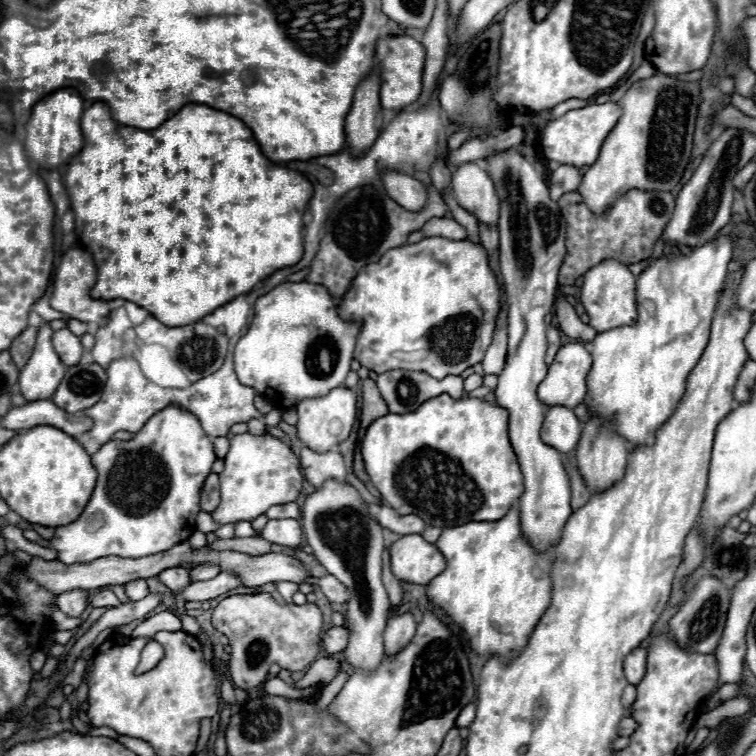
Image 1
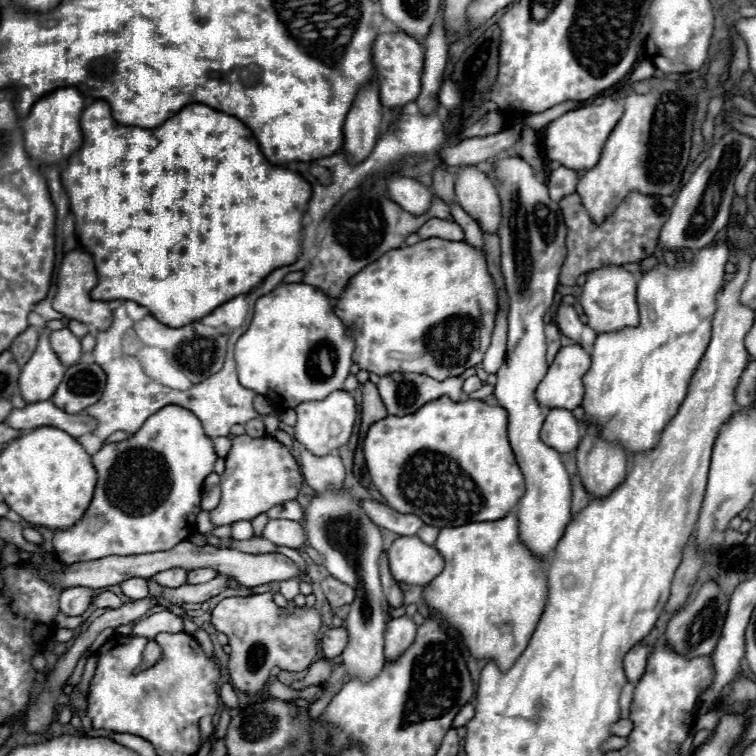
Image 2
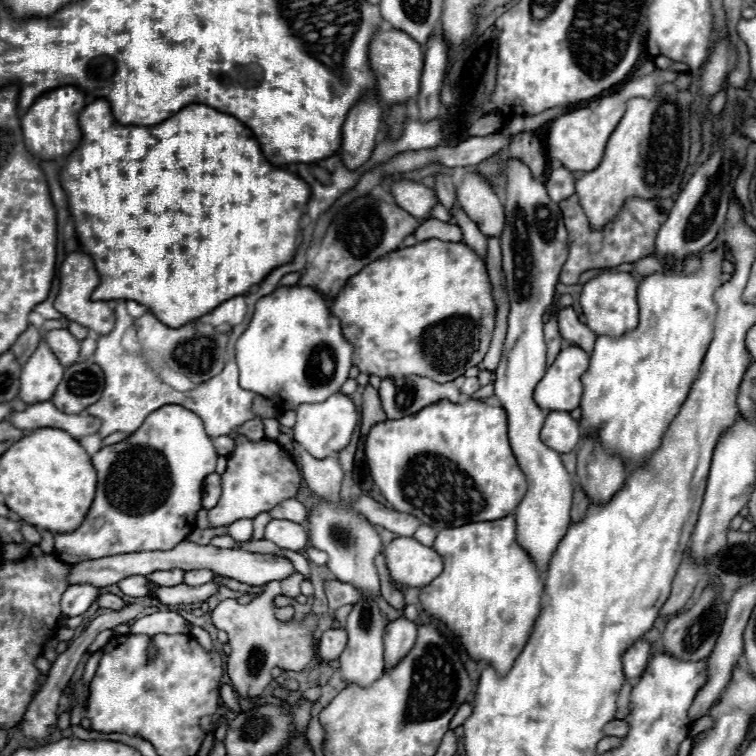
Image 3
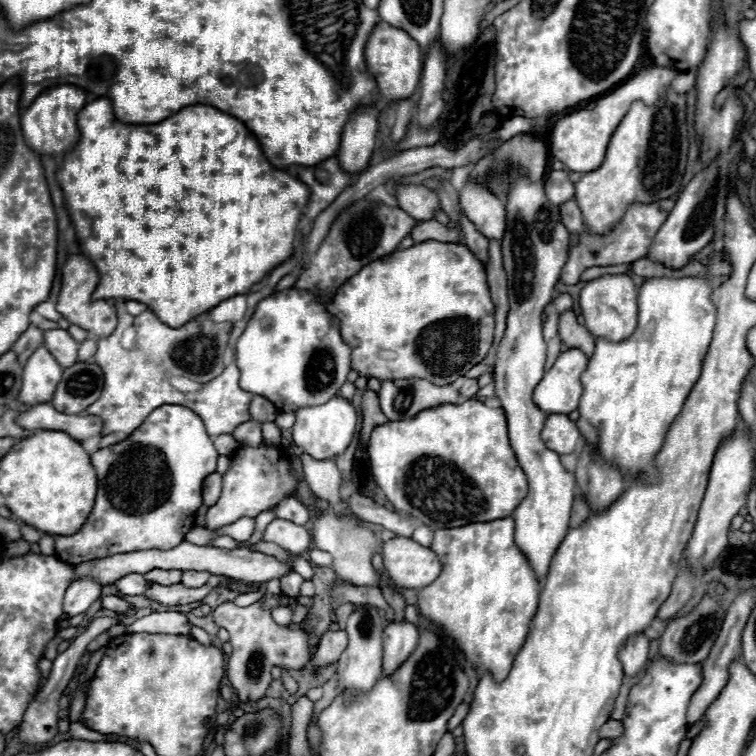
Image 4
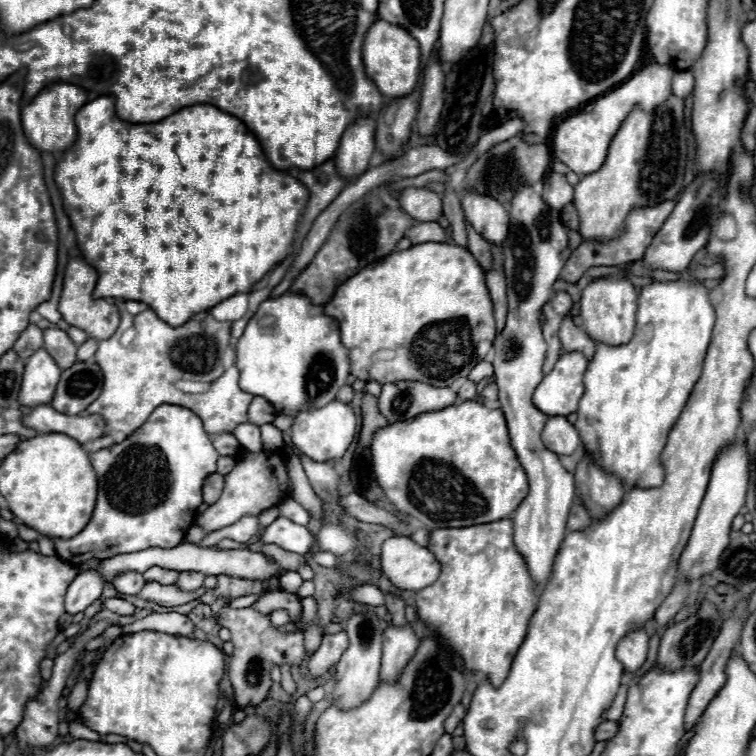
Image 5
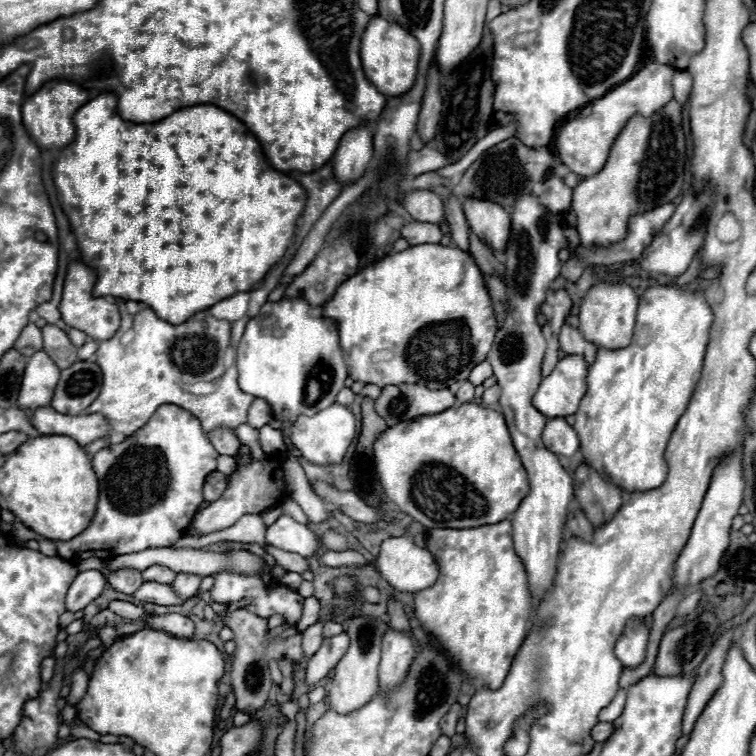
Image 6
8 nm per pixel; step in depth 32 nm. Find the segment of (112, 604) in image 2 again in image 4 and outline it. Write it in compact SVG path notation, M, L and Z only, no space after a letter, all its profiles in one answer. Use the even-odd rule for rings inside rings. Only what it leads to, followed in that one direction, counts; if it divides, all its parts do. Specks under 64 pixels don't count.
M100 596L100 600L102 600L102 608L114 610L114 612L126 612L132 608L126 600L122 600L118 596Z

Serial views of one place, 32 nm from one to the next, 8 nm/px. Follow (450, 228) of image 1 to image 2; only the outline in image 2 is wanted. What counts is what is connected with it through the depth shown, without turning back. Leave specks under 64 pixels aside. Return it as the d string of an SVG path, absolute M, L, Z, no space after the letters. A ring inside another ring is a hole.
M432 218L428 220L420 230L418 230L420 238L444 238L444 240L464 240L464 230L452 222L452 220L440 220L440 218Z

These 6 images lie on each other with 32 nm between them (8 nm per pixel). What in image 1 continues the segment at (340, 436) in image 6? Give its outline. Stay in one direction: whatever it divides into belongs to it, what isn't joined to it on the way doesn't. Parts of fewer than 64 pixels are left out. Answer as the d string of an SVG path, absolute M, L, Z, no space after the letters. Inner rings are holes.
M338 386L330 390L326 396L320 398L304 398L296 404L298 410L298 438L316 452L328 452L346 436L350 434L350 428L356 418L356 394L354 390L346 386Z

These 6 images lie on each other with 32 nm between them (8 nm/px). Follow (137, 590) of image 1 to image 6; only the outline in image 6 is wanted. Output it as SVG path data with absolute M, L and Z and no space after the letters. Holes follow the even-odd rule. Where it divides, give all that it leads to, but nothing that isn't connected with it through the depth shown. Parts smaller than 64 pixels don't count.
M116 570L114 574L108 574L106 578L112 584L112 588L122 594L134 594L144 584L142 574L138 570Z

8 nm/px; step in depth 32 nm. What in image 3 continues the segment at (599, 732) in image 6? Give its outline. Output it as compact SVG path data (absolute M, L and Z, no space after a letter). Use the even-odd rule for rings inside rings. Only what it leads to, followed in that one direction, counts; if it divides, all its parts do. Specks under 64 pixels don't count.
M614 720L606 726L606 736L618 736L624 738L628 734L628 722L626 720Z

